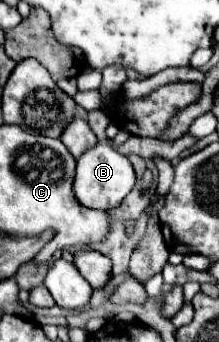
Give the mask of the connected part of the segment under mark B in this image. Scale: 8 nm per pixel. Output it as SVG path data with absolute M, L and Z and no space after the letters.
M96 143L78 159L76 177L74 177L74 193L76 193L76 199L88 209L118 207L122 199L132 191L134 183L136 183L136 173L130 159L120 155L106 143Z

